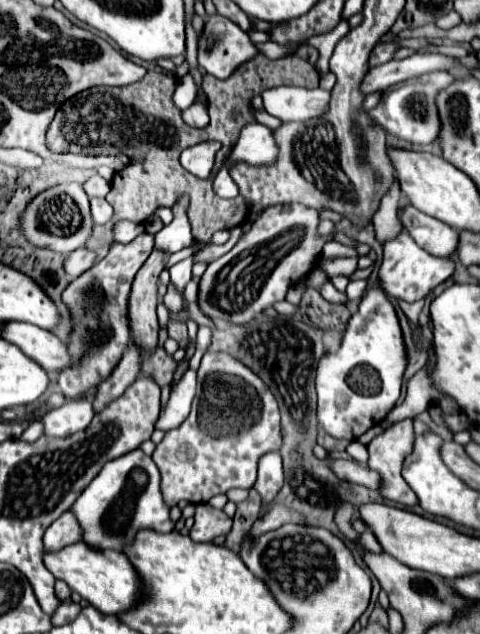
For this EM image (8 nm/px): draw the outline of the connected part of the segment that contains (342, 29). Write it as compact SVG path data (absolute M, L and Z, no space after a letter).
M348 19L342 20L333 31L315 35L305 42L305 45L315 47L321 55L317 61L317 71L319 75L325 75L329 71L329 60L333 54L336 44L350 31Z

